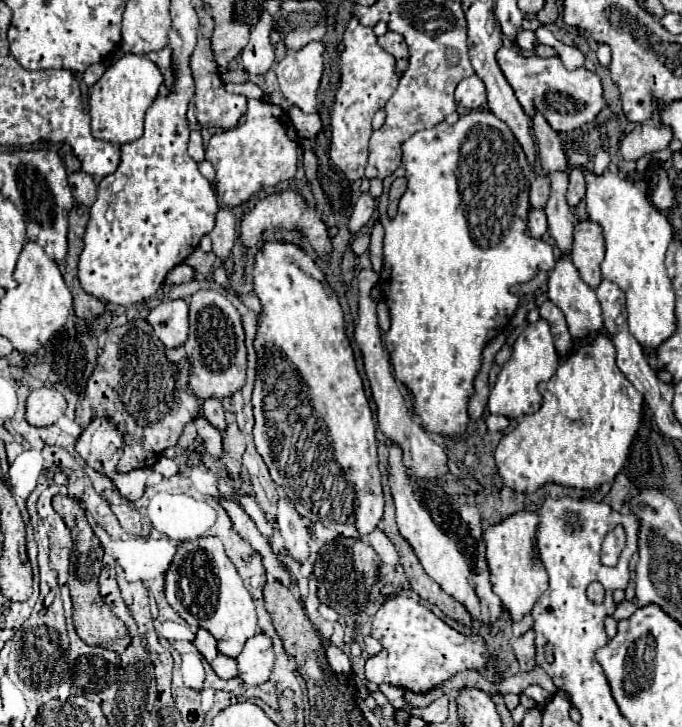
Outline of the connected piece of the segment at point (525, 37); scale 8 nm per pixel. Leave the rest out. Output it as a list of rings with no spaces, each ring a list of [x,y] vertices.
[[[519,29],[517,35],[515,35],[515,43],[523,49],[523,51],[533,51],[537,41],[535,41],[535,33],[533,31],[527,31],[527,29]]]

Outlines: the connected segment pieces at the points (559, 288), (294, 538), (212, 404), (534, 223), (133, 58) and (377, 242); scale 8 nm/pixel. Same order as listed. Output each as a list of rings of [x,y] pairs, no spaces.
[[[565,255],[563,259],[557,261],[555,269],[549,273],[549,283],[547,283],[547,299],[553,301],[565,315],[569,333],[575,339],[589,339],[597,333],[603,331],[603,315],[601,315],[601,305],[595,297],[595,291],[579,277],[579,271],[571,263],[571,259]]]
[[[279,499],[277,507],[277,529],[285,541],[285,549],[295,557],[299,563],[305,563],[309,557],[309,531],[303,525],[299,513],[295,513],[293,505],[287,499]]]
[[[207,399],[207,401],[203,401],[203,415],[219,431],[225,431],[225,427],[227,427],[223,413],[225,413],[225,409],[223,409],[223,405],[221,405],[219,399]]]
[[[533,209],[529,213],[529,233],[537,239],[541,239],[547,231],[547,217],[545,217],[545,211],[543,209]]]
[[[123,55],[117,63],[107,67],[103,77],[91,87],[89,115],[91,133],[95,139],[109,141],[113,145],[125,145],[137,141],[143,135],[143,119],[151,101],[157,97],[163,85],[163,75],[147,55]]]
[[[379,221],[375,223],[375,227],[373,227],[373,231],[371,231],[369,257],[371,257],[373,271],[379,273],[379,271],[381,271],[381,265],[383,265],[383,227],[379,225]]]

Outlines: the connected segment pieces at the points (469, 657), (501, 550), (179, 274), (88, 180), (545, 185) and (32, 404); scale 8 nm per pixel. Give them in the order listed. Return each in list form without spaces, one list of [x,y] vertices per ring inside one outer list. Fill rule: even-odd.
[[[395,597],[385,601],[373,619],[371,637],[375,637],[383,649],[369,659],[369,665],[365,665],[367,681],[375,685],[391,683],[413,693],[427,693],[459,671],[479,671],[487,667],[491,659],[487,643],[481,635],[461,635],[411,597]]]
[[[519,511],[483,533],[485,545],[487,545],[485,557],[487,557],[487,565],[489,565],[489,573],[491,573],[493,591],[499,595],[505,611],[509,611],[513,621],[519,621],[527,613],[531,613],[535,601],[549,587],[547,571],[543,567],[543,561],[539,559],[539,551],[537,551],[537,539],[535,539],[537,525],[539,525],[537,513]]]
[[[181,263],[181,265],[177,265],[169,275],[167,275],[167,283],[169,285],[179,285],[179,283],[187,283],[187,281],[191,281],[195,277],[195,269],[193,267],[189,267],[189,265],[185,265],[185,263]]]
[[[77,171],[77,173],[69,175],[69,187],[73,191],[73,197],[81,205],[87,205],[87,207],[93,205],[95,193],[97,193],[97,185],[95,185],[95,181],[93,181],[91,175],[87,175],[83,171]]]
[[[547,175],[537,177],[531,183],[531,191],[529,191],[531,207],[545,207],[547,199],[549,199],[549,193],[551,193],[551,181],[549,181],[549,177]]]
[[[39,387],[27,399],[27,423],[33,427],[53,425],[65,413],[65,397],[53,387]]]

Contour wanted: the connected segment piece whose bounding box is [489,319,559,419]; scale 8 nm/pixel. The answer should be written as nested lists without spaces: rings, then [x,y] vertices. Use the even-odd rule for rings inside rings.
[[[539,319],[537,323],[529,323],[525,331],[517,337],[513,345],[511,359],[501,367],[495,387],[489,397],[489,411],[493,415],[505,415],[509,419],[521,419],[525,415],[535,413],[541,407],[539,383],[549,379],[559,365],[559,355],[553,347],[553,335],[549,331],[547,321]]]

